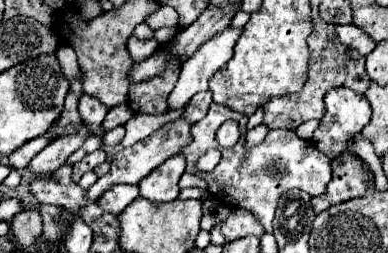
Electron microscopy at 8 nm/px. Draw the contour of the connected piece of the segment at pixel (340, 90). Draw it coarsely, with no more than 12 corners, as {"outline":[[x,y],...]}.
{"outline":[[345,87],[325,95],[315,147],[341,161],[371,119],[369,101]]}

